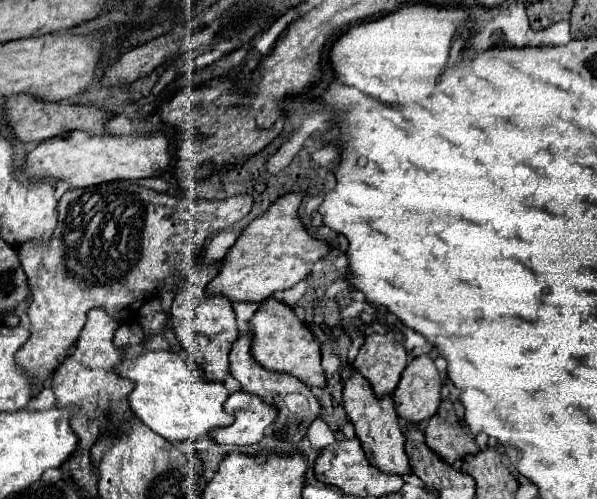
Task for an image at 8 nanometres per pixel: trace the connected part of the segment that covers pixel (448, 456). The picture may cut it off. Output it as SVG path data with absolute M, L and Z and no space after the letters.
M449 400L441 402L437 412L427 422L425 442L447 464L453 464L467 454L479 452L475 440L469 438L461 426L461 420L457 418L457 412Z

